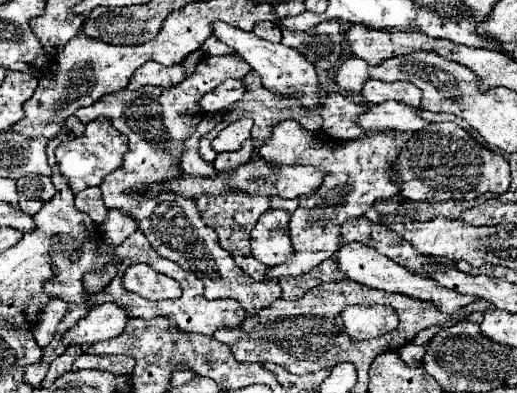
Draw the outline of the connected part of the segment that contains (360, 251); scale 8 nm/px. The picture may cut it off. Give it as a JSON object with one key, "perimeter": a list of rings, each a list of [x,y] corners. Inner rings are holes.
{"perimeter":[[[346,243],[342,245],[334,257],[338,259],[338,267],[340,271],[352,279],[352,281],[358,281],[370,289],[380,289],[380,291],[390,291],[390,293],[404,293],[404,295],[410,295],[410,297],[416,297],[416,299],[428,299],[432,303],[436,303],[436,307],[440,307],[440,311],[448,313],[448,315],[454,315],[454,321],[462,319],[464,315],[460,313],[460,309],[468,303],[474,301],[474,297],[470,295],[462,295],[458,291],[452,291],[452,289],[446,289],[446,287],[440,287],[434,279],[430,277],[420,277],[416,273],[410,273],[408,269],[392,263],[388,257],[380,255],[378,251],[374,251],[372,247],[368,245],[362,245],[362,243]]]}

